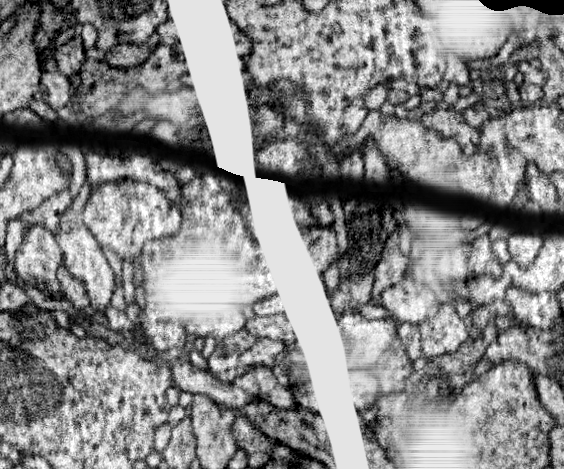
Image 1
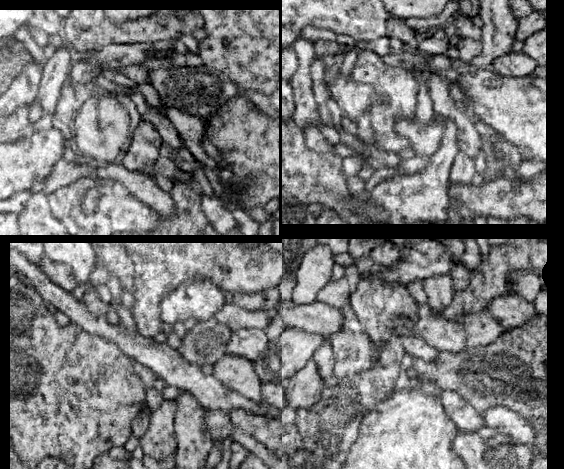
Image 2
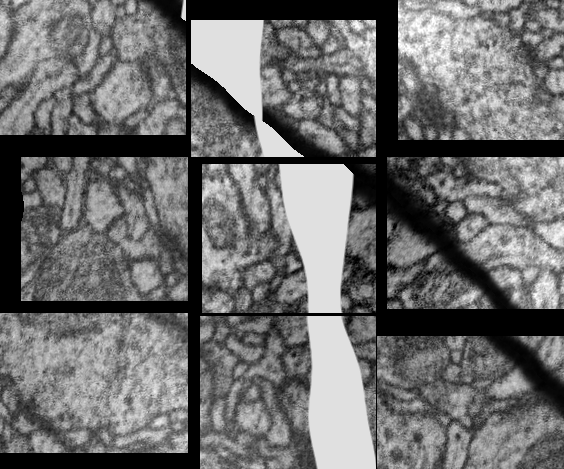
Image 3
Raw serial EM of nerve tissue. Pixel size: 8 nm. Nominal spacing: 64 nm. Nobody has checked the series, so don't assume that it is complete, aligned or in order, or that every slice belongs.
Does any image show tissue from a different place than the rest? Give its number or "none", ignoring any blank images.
none

